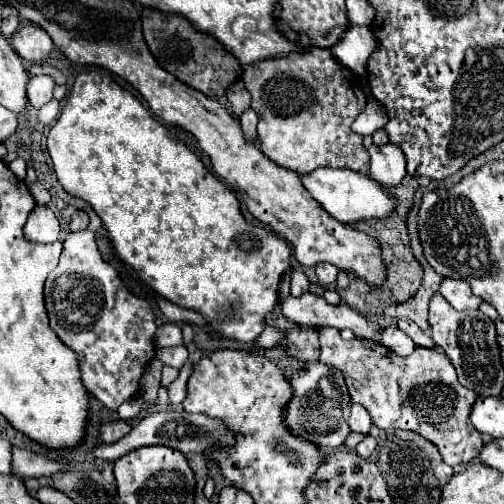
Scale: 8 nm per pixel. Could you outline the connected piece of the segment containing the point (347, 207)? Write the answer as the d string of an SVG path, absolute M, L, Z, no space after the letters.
M319 167L317 171L301 177L303 187L309 195L319 201L319 205L337 221L341 223L357 223L361 219L371 217L387 217L395 209L395 199L383 191L367 173L347 171L347 169L333 169L333 167Z

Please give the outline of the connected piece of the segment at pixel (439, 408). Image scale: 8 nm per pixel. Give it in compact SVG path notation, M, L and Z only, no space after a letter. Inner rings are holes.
M337 329L321 331L321 363L333 365L345 377L353 403L363 405L379 429L405 429L429 439L447 465L475 461L483 441L479 431L469 423L475 393L457 381L451 361L435 351L417 347L413 355L399 357L371 339L341 339Z

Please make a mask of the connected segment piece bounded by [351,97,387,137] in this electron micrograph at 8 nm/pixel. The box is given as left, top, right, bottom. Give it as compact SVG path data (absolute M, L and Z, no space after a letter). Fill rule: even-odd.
M373 97L367 101L365 111L355 119L355 123L351 125L351 129L365 137L365 135L373 135L377 129L383 129L387 123L387 115L385 115L385 107L381 107L381 103L377 103Z

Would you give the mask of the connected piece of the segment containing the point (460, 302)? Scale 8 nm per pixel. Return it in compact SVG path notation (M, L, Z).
M443 279L439 293L449 301L451 307L455 307L457 311L469 311L469 309L477 309L481 305L481 299L475 297L471 293L469 283L459 281L459 279Z

